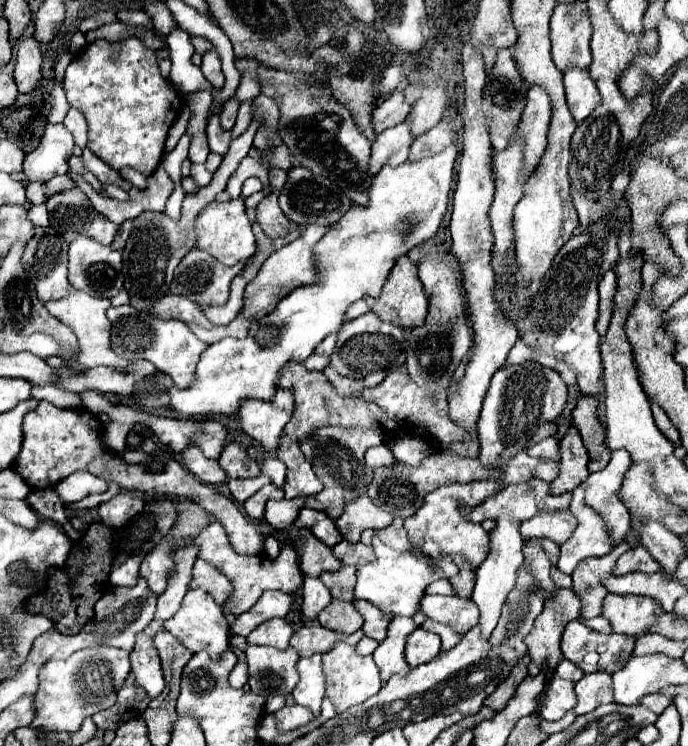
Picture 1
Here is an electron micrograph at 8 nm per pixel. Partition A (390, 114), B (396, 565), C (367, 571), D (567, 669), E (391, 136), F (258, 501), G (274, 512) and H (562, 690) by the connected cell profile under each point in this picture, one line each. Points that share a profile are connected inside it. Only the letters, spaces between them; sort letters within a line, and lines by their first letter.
A
B C
D
E
F
G
H

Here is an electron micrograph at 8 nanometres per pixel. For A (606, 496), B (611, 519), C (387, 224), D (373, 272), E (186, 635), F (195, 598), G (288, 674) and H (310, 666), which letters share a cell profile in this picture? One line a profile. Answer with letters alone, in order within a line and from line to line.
A B
C D
E F
G
H

